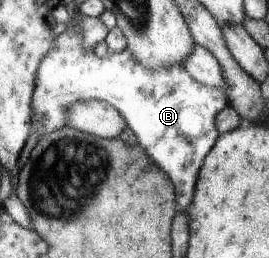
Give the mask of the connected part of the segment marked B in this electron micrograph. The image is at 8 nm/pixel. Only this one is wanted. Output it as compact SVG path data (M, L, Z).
M69 24L56 42L53 42L52 51L41 60L39 70L36 72L35 90L32 95L33 131L38 131L43 136L63 126L66 127L67 108L77 101L96 99L107 102L122 114L127 128L135 134L138 146L141 146L151 160L156 162L157 167L171 176L171 182L177 194L177 204L183 210L187 210L195 194L195 182L199 178L197 174L220 137L220 132L216 128L216 117L220 111L229 106L227 94L225 91L214 90L200 84L184 67L179 65L153 71L141 65L129 49L108 53L105 57L99 58L93 50L87 51L83 48L81 31L83 30Z

